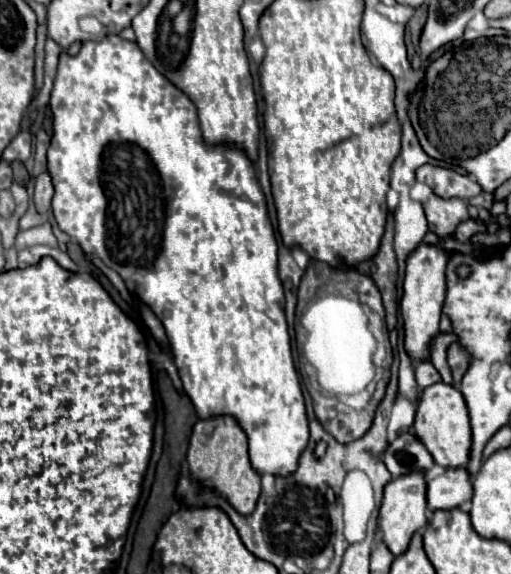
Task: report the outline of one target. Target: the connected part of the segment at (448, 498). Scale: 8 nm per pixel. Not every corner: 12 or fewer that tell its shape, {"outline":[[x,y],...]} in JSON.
{"outline":[[465,467],[426,472],[427,507],[455,509],[473,495]]}

